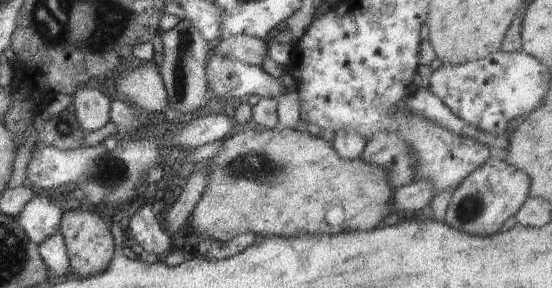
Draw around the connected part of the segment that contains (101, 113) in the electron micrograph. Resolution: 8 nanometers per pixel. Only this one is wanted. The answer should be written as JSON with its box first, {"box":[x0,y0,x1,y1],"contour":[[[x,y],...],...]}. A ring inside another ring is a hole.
{"box":[72,87,112,133],"contour":[[[88,87],[75,89],[72,110],[86,133],[96,131],[110,121],[111,95],[112,93],[100,93]]]}

